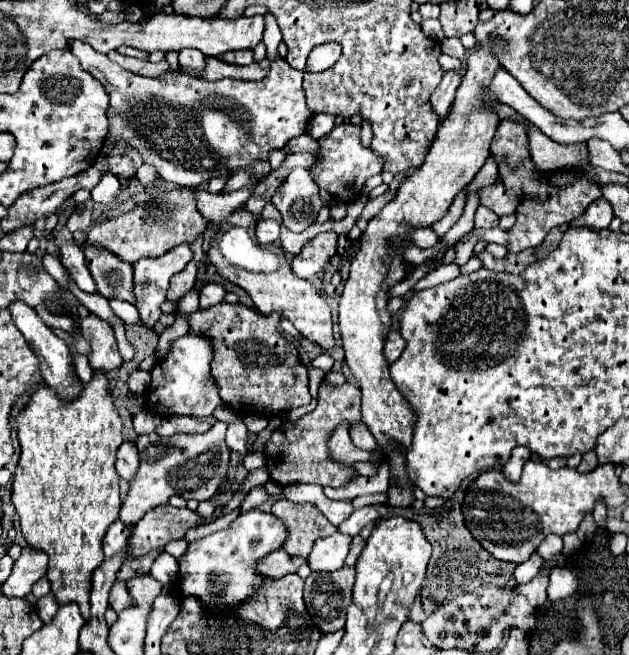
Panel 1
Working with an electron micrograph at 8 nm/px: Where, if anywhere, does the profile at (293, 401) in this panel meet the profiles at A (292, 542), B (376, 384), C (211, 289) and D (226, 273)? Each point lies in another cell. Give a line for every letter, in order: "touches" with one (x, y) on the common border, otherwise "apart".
A: apart
B: apart
C: touches (211, 305)
D: touches (271, 313)

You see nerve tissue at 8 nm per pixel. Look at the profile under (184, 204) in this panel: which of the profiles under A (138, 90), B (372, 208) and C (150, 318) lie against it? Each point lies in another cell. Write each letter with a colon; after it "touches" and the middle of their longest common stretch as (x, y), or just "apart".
A: touches (189, 186)
B: apart
C: touches (163, 253)

